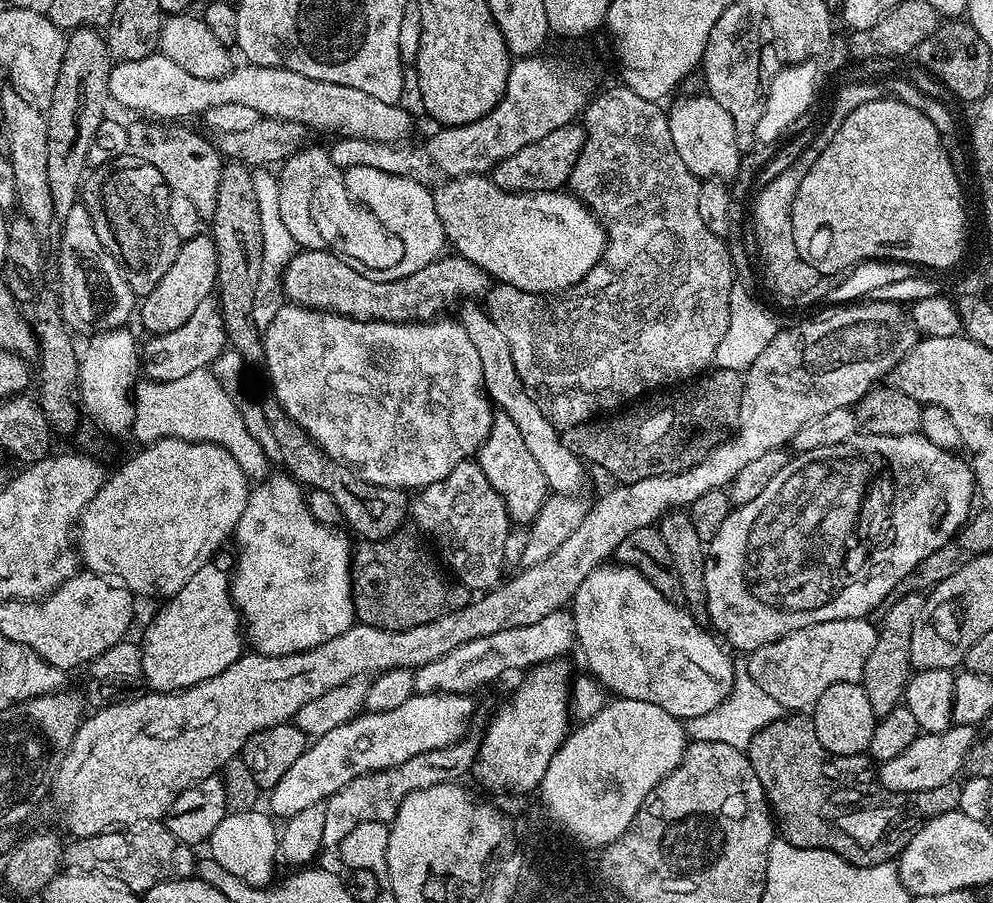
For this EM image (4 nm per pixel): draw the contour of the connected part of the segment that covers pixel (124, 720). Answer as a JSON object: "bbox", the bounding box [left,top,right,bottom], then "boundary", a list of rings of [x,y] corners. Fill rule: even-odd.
{"bbox":[50,298,918,838],"boundary":[[[868,298],[863,302],[837,303],[824,309],[825,312],[818,313],[813,320],[792,324],[789,328],[781,327],[774,342],[770,342],[770,346],[766,346],[766,350],[762,350],[762,354],[758,354],[758,358],[754,358],[752,365],[743,373],[744,394],[740,403],[740,423],[735,435],[685,472],[642,478],[642,482],[612,486],[596,505],[593,503],[589,507],[578,530],[574,530],[574,534],[570,534],[570,538],[566,538],[566,542],[562,542],[562,546],[558,546],[558,550],[550,554],[550,558],[529,568],[521,567],[520,573],[513,580],[505,579],[495,588],[469,599],[466,606],[434,622],[414,626],[405,632],[391,632],[356,622],[342,634],[338,634],[338,638],[330,638],[328,642],[308,648],[305,652],[285,656],[242,654],[231,666],[222,670],[222,674],[214,674],[214,678],[206,678],[206,682],[198,682],[180,692],[149,691],[127,704],[111,704],[85,715],[80,721],[80,729],[74,734],[74,742],[70,742],[70,750],[62,758],[60,769],[52,779],[50,789],[51,799],[56,799],[56,804],[60,807],[60,820],[64,823],[65,830],[73,832],[71,835],[79,838],[116,830],[121,826],[139,826],[147,820],[167,817],[168,808],[174,798],[182,794],[182,790],[186,790],[197,780],[217,775],[225,764],[243,753],[245,742],[255,732],[289,723],[296,717],[298,710],[306,706],[306,702],[310,702],[310,698],[319,698],[321,694],[326,694],[326,690],[342,686],[342,682],[367,677],[367,672],[379,674],[389,672],[392,668],[418,669],[423,664],[450,654],[450,650],[460,648],[474,638],[498,634],[498,630],[537,624],[542,622],[542,618],[546,618],[546,614],[561,611],[571,601],[578,586],[582,586],[588,575],[611,557],[608,555],[612,551],[615,553],[619,549],[623,540],[635,537],[641,530],[651,529],[660,517],[670,511],[687,509],[710,490],[727,489],[738,470],[743,470],[753,458],[758,458],[761,454],[775,448],[783,449],[794,438],[794,434],[798,434],[798,430],[802,430],[802,426],[806,426],[808,422],[814,422],[814,418],[822,418],[822,414],[830,414],[830,410],[852,408],[877,382],[883,381],[880,379],[883,376],[885,379],[918,343],[916,327],[903,303]],[[160,710],[210,712],[210,722],[206,722],[202,728],[180,734],[170,744],[156,742],[146,746],[144,712]]]}

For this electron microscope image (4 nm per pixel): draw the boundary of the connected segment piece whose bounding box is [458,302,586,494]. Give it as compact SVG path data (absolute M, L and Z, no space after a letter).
M464 302L459 305L460 313L458 319L466 330L466 335L470 338L470 343L474 346L474 351L478 354L478 359L482 361L482 372L484 374L484 387L488 391L488 398L499 411L510 414L510 419L518 425L526 446L530 449L530 454L534 454L534 459L538 461L538 466L542 466L542 474L546 474L546 482L549 489L556 494L576 494L584 484L585 465L566 446L560 437L561 429L555 428L538 410L538 404L530 398L526 386L522 386L522 378L518 378L518 370L514 370L514 358L510 354L510 342L506 342L502 330L498 330L496 323L489 318L487 311L480 308L476 302Z

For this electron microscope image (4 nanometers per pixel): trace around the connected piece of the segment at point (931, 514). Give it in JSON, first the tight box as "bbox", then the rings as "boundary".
{"bbox":[707,431,977,654],"boundary":[[[861,431],[846,442],[838,442],[838,446],[826,446],[822,450],[793,455],[784,463],[782,470],[778,470],[778,474],[774,474],[774,478],[770,478],[766,490],[762,490],[762,494],[758,494],[758,498],[754,498],[754,502],[746,502],[746,506],[741,508],[732,508],[726,522],[722,522],[718,534],[714,534],[714,538],[707,541],[707,619],[712,620],[711,627],[729,645],[732,643],[738,651],[750,654],[754,650],[774,642],[779,636],[794,634],[794,630],[802,630],[806,626],[814,626],[818,622],[867,617],[879,604],[887,601],[893,595],[891,592],[904,579],[907,581],[911,577],[920,562],[929,558],[930,554],[940,547],[945,546],[968,523],[974,512],[972,496],[974,500],[977,492],[976,477],[971,463],[967,459],[959,460],[956,454],[949,449],[939,448],[934,442],[930,442],[930,438],[926,438],[920,432],[911,432],[901,436],[883,436]]]}

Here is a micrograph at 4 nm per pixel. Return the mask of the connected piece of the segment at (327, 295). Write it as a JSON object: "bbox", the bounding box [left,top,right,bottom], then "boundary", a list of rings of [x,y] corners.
{"bbox":[284,250,490,320],"boundary":[[[300,250],[284,270],[284,295],[293,304],[304,304],[308,308],[320,308],[324,312],[337,312],[343,316],[352,316],[355,320],[434,320],[437,319],[452,303],[465,298],[480,298],[490,287],[490,277],[474,262],[459,254],[441,255],[429,262],[422,270],[414,270],[414,274],[406,274],[397,280],[375,280],[366,274],[358,274],[358,270],[338,258],[331,250]]]}

